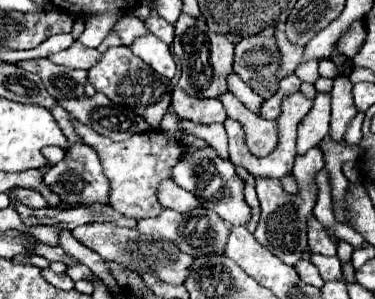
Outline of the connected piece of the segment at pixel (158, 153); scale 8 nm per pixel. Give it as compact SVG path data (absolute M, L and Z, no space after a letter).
M70 118L76 134L80 136L80 140L88 146L92 146L98 156L100 162L104 164L104 176L110 182L110 196L108 196L108 204L130 216L130 218L148 218L148 216L156 216L160 212L160 204L156 200L156 188L160 180L170 178L170 168L174 166L176 158L180 158L182 150L180 146L172 146L172 142L164 142L164 136L158 130L148 130L144 134L136 134L124 142L114 142L94 130L90 130L86 124L78 122L76 118Z

